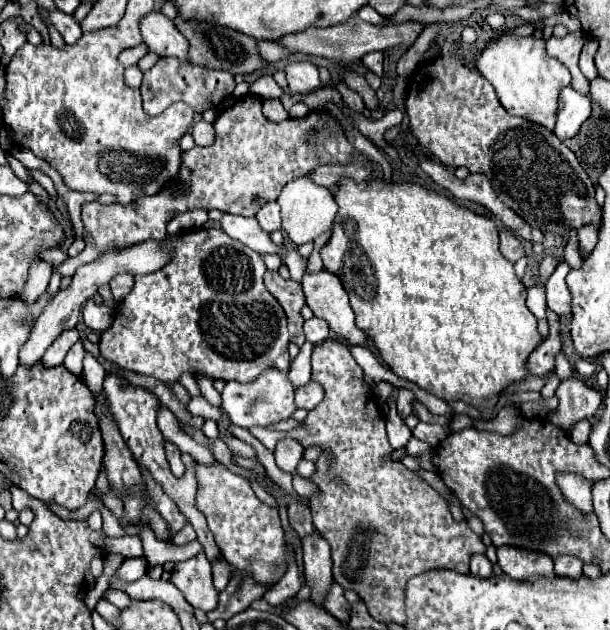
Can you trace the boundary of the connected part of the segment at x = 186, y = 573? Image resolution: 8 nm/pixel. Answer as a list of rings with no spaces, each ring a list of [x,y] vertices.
[[[204,552],[196,554],[190,560],[178,562],[172,572],[172,584],[180,588],[184,598],[204,612],[210,612],[218,606],[218,590],[212,584],[212,566],[206,560]]]

